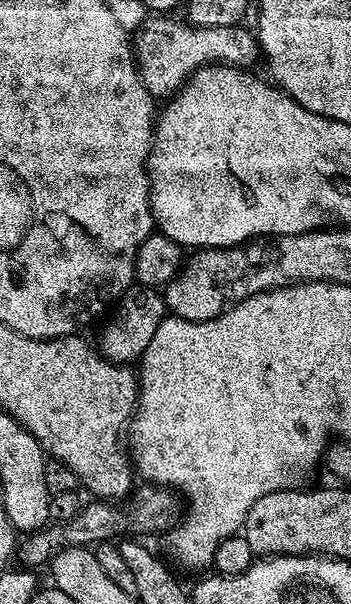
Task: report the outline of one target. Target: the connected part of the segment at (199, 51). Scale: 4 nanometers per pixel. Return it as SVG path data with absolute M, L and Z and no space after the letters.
M152 16L135 31L134 53L136 66L140 69L140 75L146 88L152 93L153 98L164 100L175 94L202 66L223 64L241 68L251 67L253 65L251 62L258 58L258 39L249 27L248 30L244 27L244 24L226 27L202 27L189 24L184 20L179 22L176 16Z

